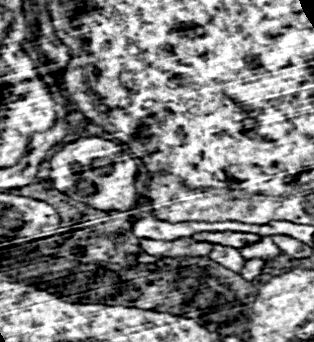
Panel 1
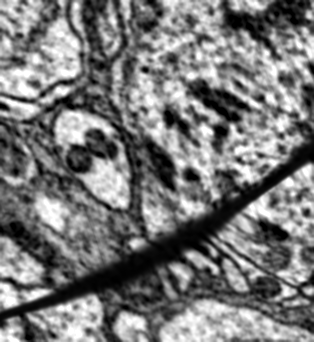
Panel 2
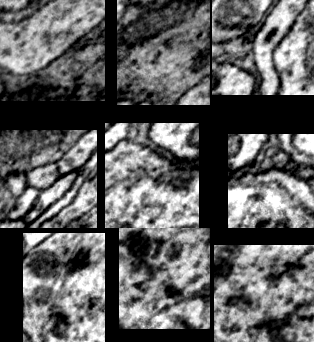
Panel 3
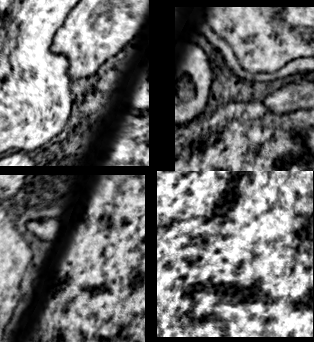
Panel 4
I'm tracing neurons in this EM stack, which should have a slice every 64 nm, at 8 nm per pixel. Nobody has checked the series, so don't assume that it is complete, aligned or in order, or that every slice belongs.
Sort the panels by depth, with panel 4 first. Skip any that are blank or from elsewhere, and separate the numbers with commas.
4, 2, 3, 1

